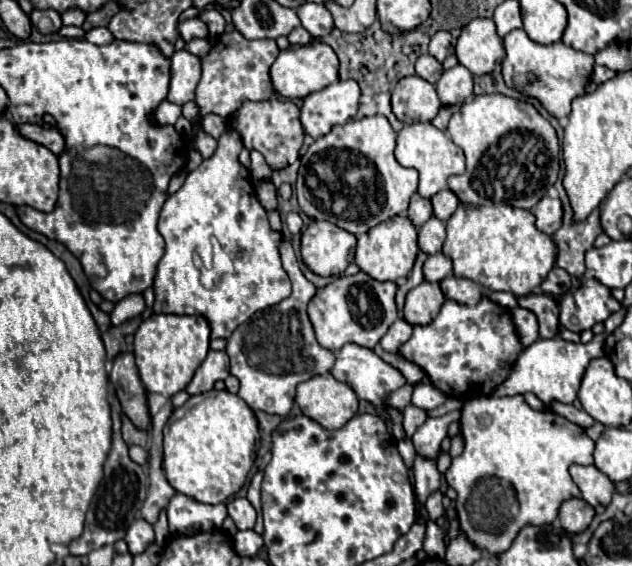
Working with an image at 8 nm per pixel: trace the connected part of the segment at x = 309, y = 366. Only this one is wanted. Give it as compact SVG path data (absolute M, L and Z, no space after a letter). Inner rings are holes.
M289 240L281 242L279 252L281 252L283 268L291 278L293 294L283 302L279 302L277 306L271 306L265 312L261 312L257 320L249 320L241 324L227 340L229 346L225 352L231 358L231 374L241 382L237 394L253 410L287 416L293 406L295 386L317 374L329 372L335 362L335 354L319 346L311 320L307 316L307 304L315 296L317 288L303 276Z

